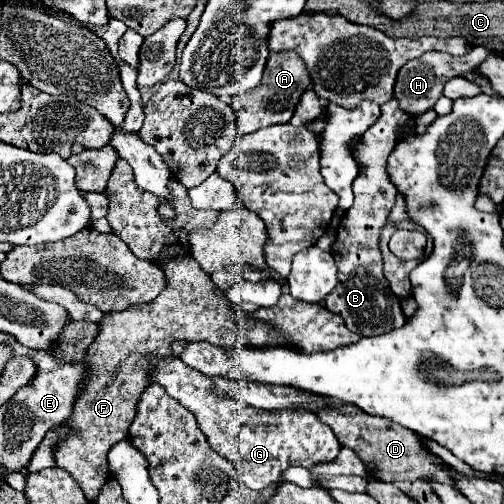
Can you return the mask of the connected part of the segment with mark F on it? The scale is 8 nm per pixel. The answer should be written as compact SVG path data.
M178 256L160 268L166 272L164 276L168 286L156 300L150 304L134 306L132 316L130 308L124 312L104 314L100 322L100 334L86 350L84 364L88 368L88 376L80 386L82 392L76 398L72 416L66 422L70 434L62 438L54 450L56 466L64 468L78 482L88 502L96 500L102 484L110 476L106 458L108 448L128 438L128 428L136 416L136 404L144 388L152 384L152 357L154 360L174 357L171 350L174 340L204 340L214 346L268 346L272 342L286 344L284 336L272 330L270 324L238 314L232 308L232 302L226 300L222 292L218 292L210 276L200 268L200 264L196 264L192 256Z

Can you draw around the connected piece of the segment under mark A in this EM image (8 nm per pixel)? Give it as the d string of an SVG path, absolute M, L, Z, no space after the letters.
M280 52L280 54L270 54L268 64L264 68L264 80L260 80L260 88L254 88L252 92L244 92L244 96L234 96L230 106L236 116L236 126L240 134L252 134L264 126L274 126L274 124L286 124L294 108L304 94L312 86L312 80L308 76L308 70L304 68L304 60L296 56L296 52Z

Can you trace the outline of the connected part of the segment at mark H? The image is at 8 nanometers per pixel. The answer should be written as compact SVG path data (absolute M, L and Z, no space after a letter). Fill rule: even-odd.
M472 48L464 56L450 56L450 54L444 54L444 52L428 52L420 58L416 58L416 60L410 60L398 72L396 86L394 86L394 98L400 102L400 106L408 114L418 116L418 114L426 112L428 108L432 108L436 104L436 100L442 96L442 88L448 80L452 80L460 74L466 74L466 72L474 72L474 68L480 62L484 62L486 56L488 56L486 48Z

